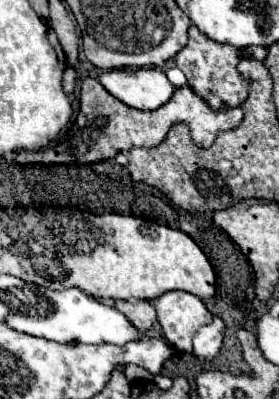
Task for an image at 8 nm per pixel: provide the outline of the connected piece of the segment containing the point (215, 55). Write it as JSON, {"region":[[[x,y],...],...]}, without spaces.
{"region":[[[195,26],[189,28],[187,46],[175,56],[175,66],[183,70],[189,86],[199,96],[203,96],[213,108],[221,108],[223,104],[237,106],[247,98],[247,82],[237,72],[237,62],[239,62],[239,50],[235,46],[207,40],[207,36],[203,36],[203,32],[199,32],[199,28]]]}

